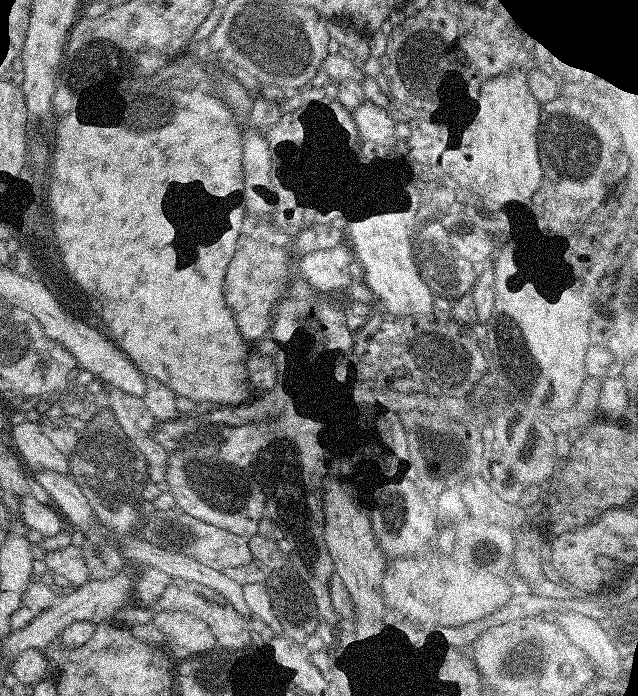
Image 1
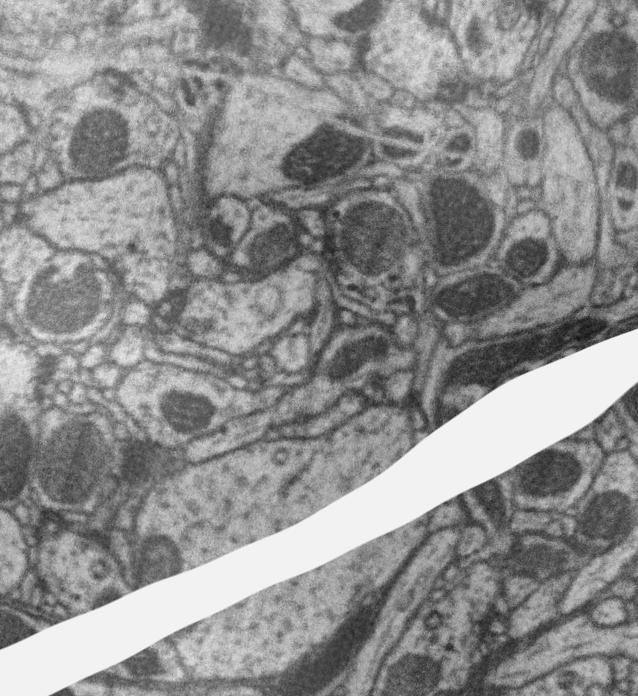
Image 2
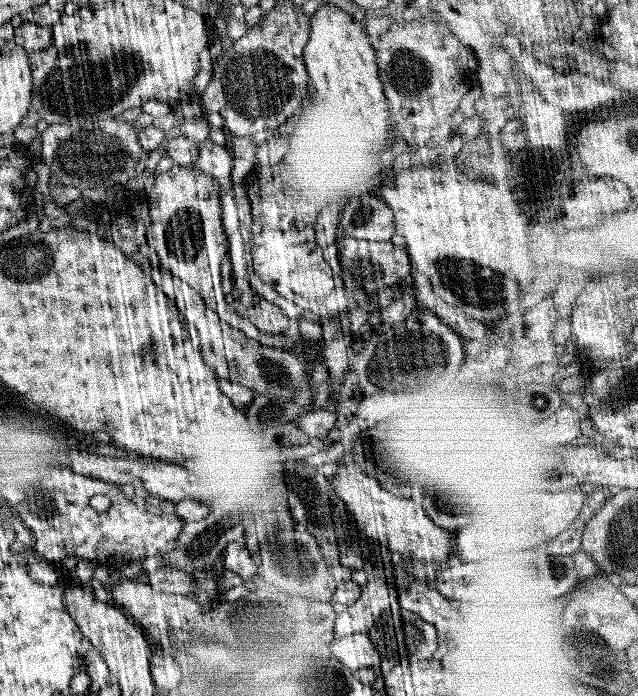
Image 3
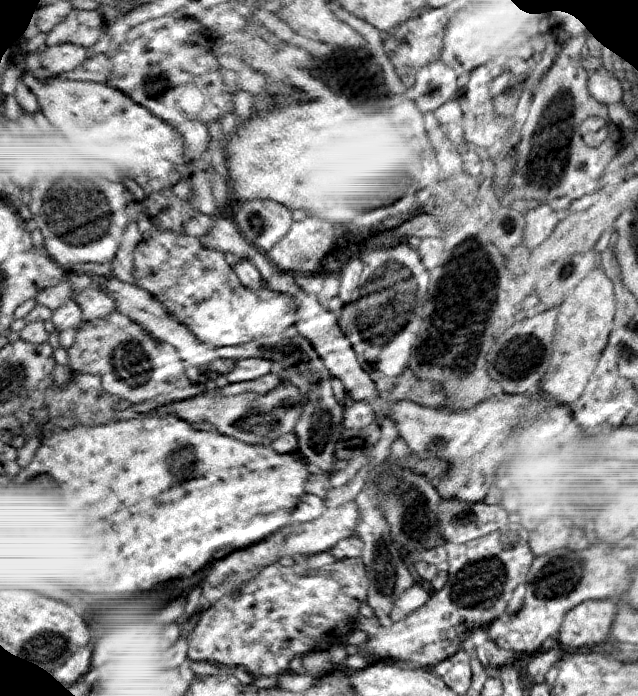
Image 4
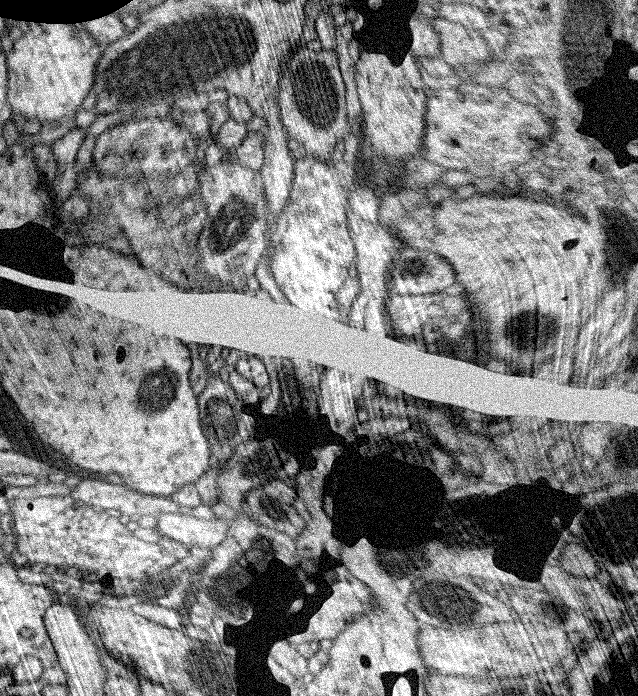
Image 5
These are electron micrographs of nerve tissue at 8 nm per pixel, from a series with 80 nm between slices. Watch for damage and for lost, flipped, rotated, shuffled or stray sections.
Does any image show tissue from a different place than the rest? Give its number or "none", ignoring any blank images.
none

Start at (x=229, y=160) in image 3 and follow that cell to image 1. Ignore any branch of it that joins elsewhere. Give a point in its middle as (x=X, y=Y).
(x=373, y=122)

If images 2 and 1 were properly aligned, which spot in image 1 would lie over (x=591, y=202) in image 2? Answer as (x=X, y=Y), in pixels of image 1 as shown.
(x=419, y=615)

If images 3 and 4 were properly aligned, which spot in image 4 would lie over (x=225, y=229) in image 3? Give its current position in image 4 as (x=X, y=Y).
(x=162, y=336)

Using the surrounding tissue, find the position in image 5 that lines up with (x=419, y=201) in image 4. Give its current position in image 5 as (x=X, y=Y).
(x=502, y=429)

